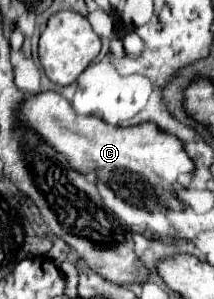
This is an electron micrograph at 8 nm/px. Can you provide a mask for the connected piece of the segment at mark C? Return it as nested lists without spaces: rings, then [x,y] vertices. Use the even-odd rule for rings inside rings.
[[[47,91],[37,97],[27,99],[19,109],[19,121],[39,133],[51,147],[63,153],[71,167],[87,175],[95,173],[103,183],[107,183],[113,191],[121,193],[135,205],[145,205],[149,211],[159,209],[163,193],[163,205],[171,209],[179,209],[177,191],[165,193],[163,189],[175,189],[177,177],[185,173],[193,173],[193,161],[187,157],[183,143],[157,129],[155,123],[141,123],[135,127],[111,127],[99,117],[77,115],[67,99],[61,95]]]

